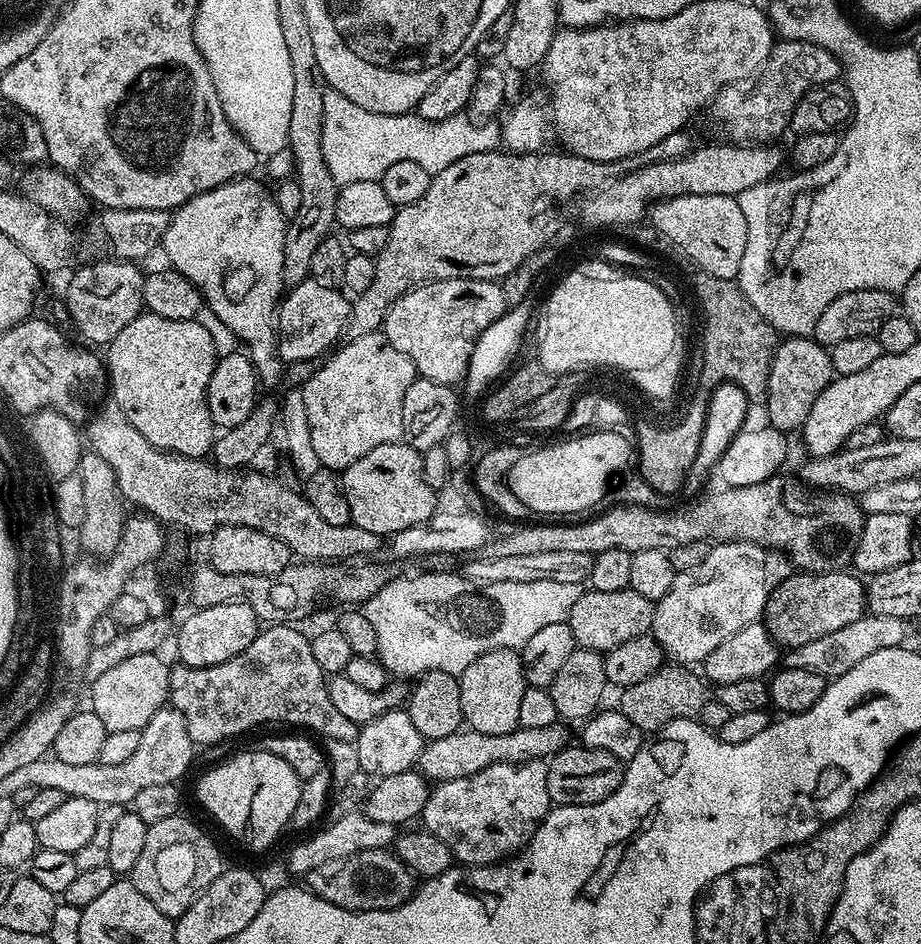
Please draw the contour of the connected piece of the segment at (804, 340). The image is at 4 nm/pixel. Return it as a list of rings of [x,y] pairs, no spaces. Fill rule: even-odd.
[[[789,336],[781,339],[776,346],[770,366],[768,379],[767,423],[785,434],[803,429],[806,414],[814,402],[818,402],[818,394],[826,390],[826,386],[834,379],[832,370],[832,354],[825,345],[807,336]]]

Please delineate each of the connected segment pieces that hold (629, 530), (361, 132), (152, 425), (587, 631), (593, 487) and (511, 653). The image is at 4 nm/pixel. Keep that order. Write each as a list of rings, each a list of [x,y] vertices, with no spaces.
[[[784,475],[771,476],[766,482],[758,482],[758,486],[724,488],[713,496],[698,501],[693,508],[688,508],[685,512],[612,506],[609,507],[609,512],[604,512],[601,516],[586,521],[585,524],[548,522],[552,524],[536,524],[533,528],[520,526],[517,527],[520,528],[517,532],[508,532],[497,540],[496,537],[489,539],[482,552],[484,556],[490,558],[507,558],[517,554],[542,554],[545,550],[578,550],[593,554],[602,550],[626,550],[633,553],[638,550],[667,550],[674,546],[682,546],[682,542],[695,540],[712,542],[745,540],[767,548],[779,548],[790,557],[797,569],[806,572],[838,572],[847,569],[852,564],[852,555],[856,553],[856,543],[860,541],[866,519],[866,514],[860,509],[859,503],[843,492],[813,490],[801,483],[795,475],[792,475],[793,477]]]
[[[329,90],[324,99],[324,129],[322,150],[330,174],[337,184],[379,180],[394,162],[418,162],[427,172],[437,173],[454,166],[458,158],[466,154],[494,152],[502,144],[502,128],[499,123],[467,120],[467,115],[451,116],[445,120],[424,120],[419,114],[374,114],[350,102],[342,94]]]
[[[145,311],[138,318],[134,318],[134,322],[130,322],[130,326],[125,326],[118,333],[118,338],[114,338],[112,343],[107,345],[106,352],[108,352],[108,356],[106,355],[106,371],[110,381],[110,396],[116,399],[113,400],[115,407],[120,408],[122,414],[126,414],[126,418],[130,418],[130,422],[136,427],[138,434],[142,434],[142,438],[146,438],[155,448],[160,448],[163,452],[176,452],[179,456],[207,457],[214,439],[214,425],[208,409],[208,387],[210,386],[210,374],[214,374],[214,366],[218,357],[214,350],[214,342],[210,342],[210,334],[202,327],[199,319],[158,318],[154,313]]]
[[[634,589],[581,591],[574,610],[570,610],[566,623],[576,639],[578,648],[589,648],[591,652],[605,653],[630,642],[630,638],[647,636],[652,630],[654,618],[653,601],[642,598]]]
[[[588,430],[584,432],[585,436],[576,436],[561,444],[549,443],[538,454],[520,456],[518,462],[514,462],[508,475],[508,485],[514,494],[518,494],[529,513],[549,512],[552,515],[549,517],[564,518],[567,512],[584,512],[594,507],[603,496],[605,499],[609,495],[614,477],[625,471],[624,463],[628,460],[630,440],[629,437],[627,440],[619,436],[614,432],[616,430],[600,431]]]
[[[515,648],[490,650],[461,672],[460,697],[464,724],[473,732],[482,734],[510,734],[520,727],[518,709],[522,703],[522,694],[526,687],[524,667],[520,661],[520,652]]]

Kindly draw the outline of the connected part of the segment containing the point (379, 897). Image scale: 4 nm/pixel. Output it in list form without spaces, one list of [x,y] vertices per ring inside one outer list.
[[[375,848],[362,850],[339,864],[329,864],[309,872],[306,884],[316,895],[346,910],[390,910],[405,904],[418,887],[417,877],[396,857],[395,851]]]

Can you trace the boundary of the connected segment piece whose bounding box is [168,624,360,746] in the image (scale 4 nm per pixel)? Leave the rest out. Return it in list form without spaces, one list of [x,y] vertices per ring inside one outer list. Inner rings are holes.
[[[273,624],[256,633],[254,642],[234,658],[218,662],[209,668],[191,668],[177,663],[168,673],[168,700],[171,707],[182,714],[186,730],[190,730],[193,745],[220,744],[231,736],[240,736],[259,724],[297,724],[297,729],[307,730],[324,740],[356,743],[360,729],[350,718],[344,717],[330,702],[328,680],[314,659],[311,639],[291,624]]]

